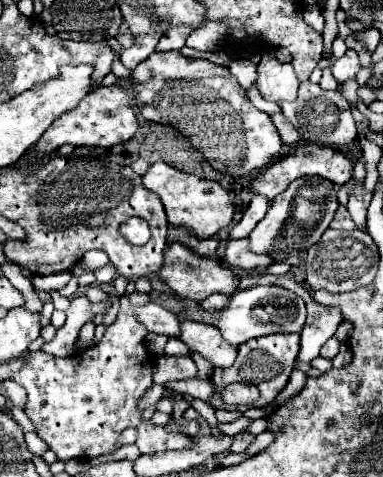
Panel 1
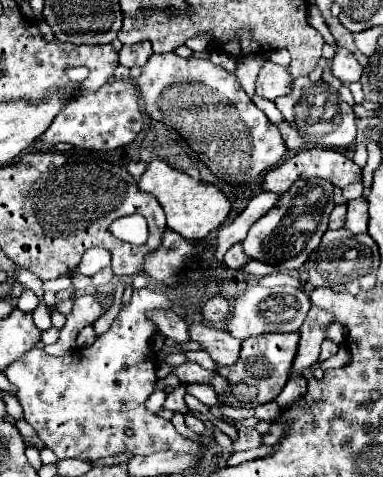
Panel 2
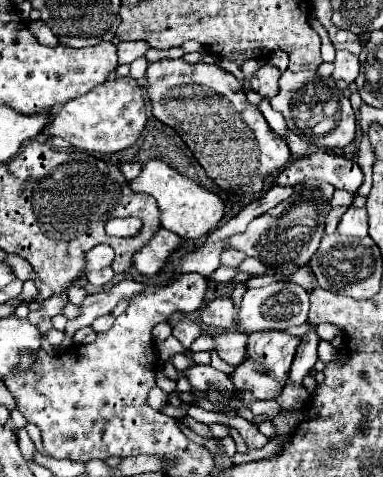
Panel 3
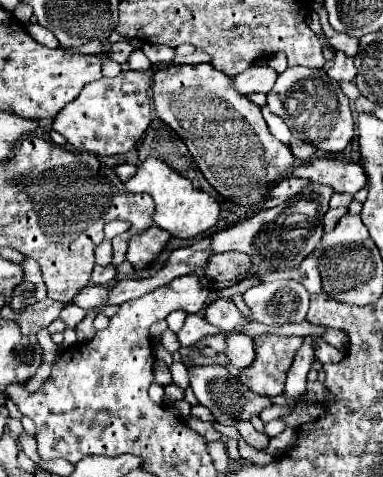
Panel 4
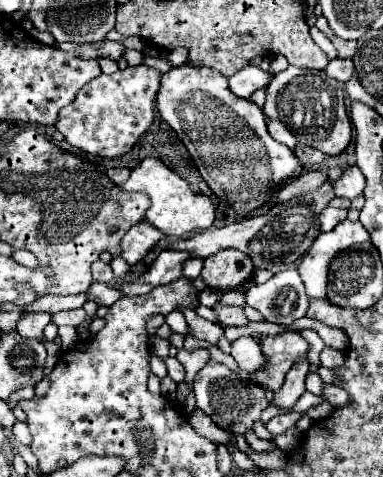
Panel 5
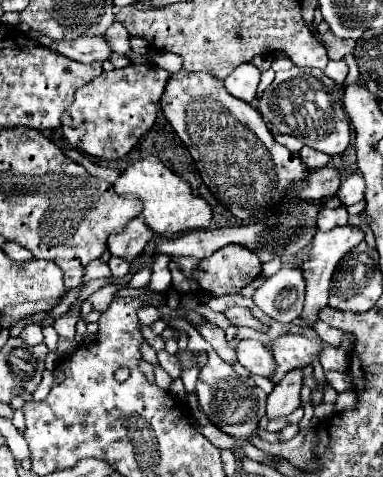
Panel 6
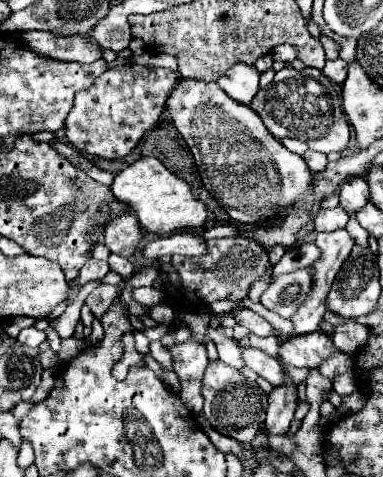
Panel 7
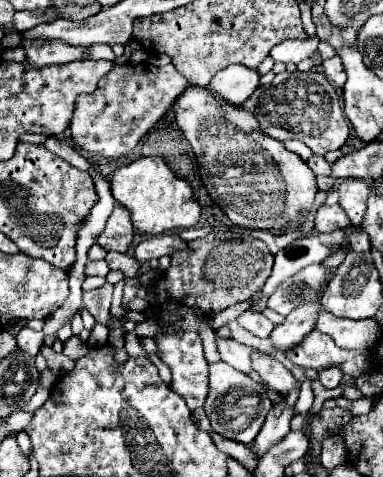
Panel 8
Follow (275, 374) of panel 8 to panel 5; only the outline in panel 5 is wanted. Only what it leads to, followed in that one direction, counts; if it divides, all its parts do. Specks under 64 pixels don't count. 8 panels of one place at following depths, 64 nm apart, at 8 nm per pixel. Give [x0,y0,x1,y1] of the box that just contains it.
[232,338,264,372]

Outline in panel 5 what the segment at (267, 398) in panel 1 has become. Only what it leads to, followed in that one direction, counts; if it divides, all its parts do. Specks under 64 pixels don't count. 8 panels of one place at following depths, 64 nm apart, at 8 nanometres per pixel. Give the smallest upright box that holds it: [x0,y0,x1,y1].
[250,332,308,392]

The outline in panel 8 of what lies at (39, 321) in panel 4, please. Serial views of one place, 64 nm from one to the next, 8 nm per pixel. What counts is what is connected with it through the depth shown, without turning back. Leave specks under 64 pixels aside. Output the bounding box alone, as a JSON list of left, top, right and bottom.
[16,328,44,356]

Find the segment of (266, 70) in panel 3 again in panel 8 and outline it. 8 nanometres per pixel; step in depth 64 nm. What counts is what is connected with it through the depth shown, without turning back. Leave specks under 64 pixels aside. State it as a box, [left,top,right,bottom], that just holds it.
[208,64,260,104]

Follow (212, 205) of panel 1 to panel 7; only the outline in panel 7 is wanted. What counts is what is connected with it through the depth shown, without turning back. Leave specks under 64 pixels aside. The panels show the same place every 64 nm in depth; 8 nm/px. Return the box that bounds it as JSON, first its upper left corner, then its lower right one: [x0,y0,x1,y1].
[112,158,208,236]

